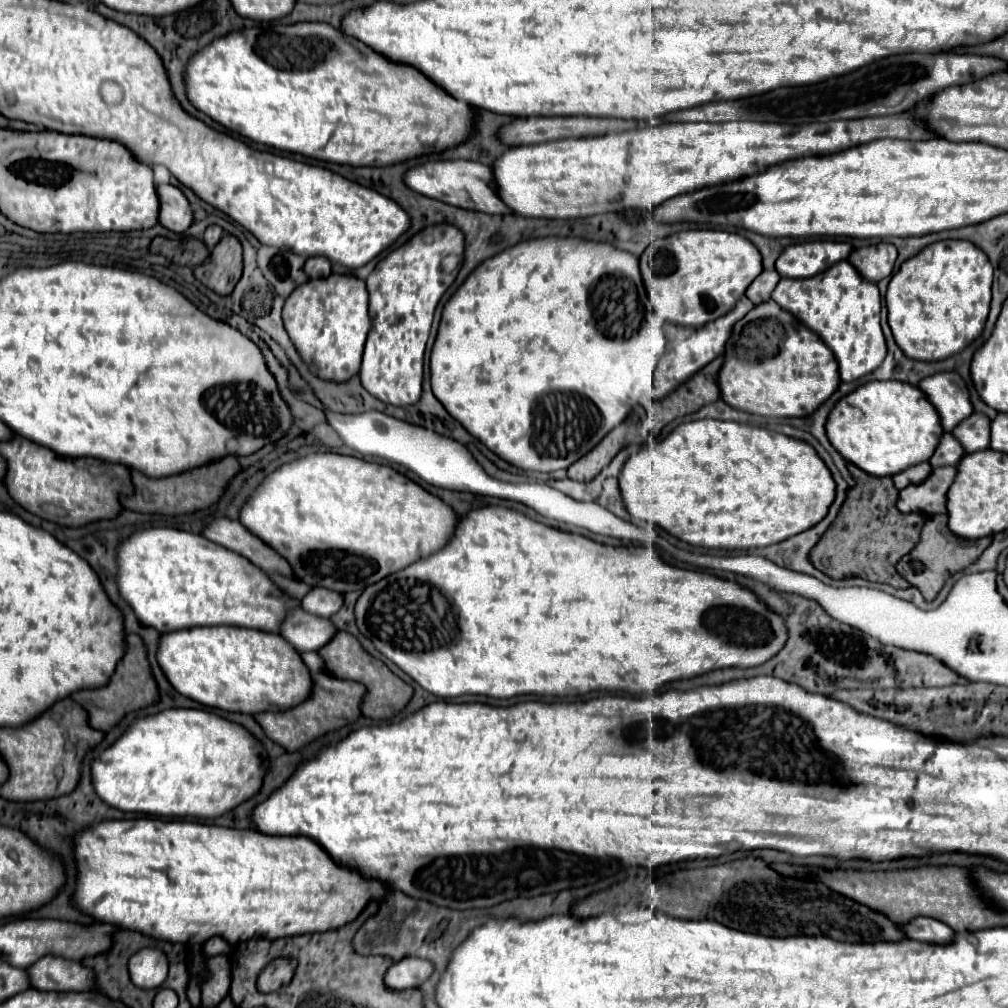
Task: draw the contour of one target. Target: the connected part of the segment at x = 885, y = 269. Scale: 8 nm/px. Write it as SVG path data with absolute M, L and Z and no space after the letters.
M879 243L879 245L867 245L861 249L855 249L849 257L851 265L871 283L879 283L883 277L891 275L897 259L897 249L891 243Z

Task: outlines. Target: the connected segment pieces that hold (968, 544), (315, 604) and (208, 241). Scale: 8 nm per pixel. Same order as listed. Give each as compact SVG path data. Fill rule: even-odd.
M935 515L923 525L921 539L913 547L913 551L907 553L907 557L903 557L899 573L911 585L917 585L917 589L923 593L925 601L933 601L937 597L937 593L941 591L945 579L953 573L963 571L965 567L969 567L989 547L989 543L991 543L991 537L983 537L983 539L975 539L975 541L955 537L947 527L947 517L945 515ZM937 537L939 537L939 541L937 541Z
M311 589L303 599L301 607L317 617L331 617L343 605L341 593L331 593L329 589Z
M211 225L211 227L207 227L203 241L205 241L205 245L207 245L209 249L213 249L213 247L219 243L221 237L223 237L223 229L221 229L219 225Z

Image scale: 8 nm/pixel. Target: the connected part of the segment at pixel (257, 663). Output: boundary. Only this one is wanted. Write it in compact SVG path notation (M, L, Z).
M219 625L163 633L157 647L157 663L177 693L201 705L233 713L255 715L261 711L285 711L293 705L299 705L299 701L305 701L305 697L311 693L311 675L299 653L291 649L291 645L279 637L279 633L267 633L259 629Z

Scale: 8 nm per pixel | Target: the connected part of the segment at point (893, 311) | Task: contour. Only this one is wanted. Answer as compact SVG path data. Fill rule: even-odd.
M937 241L907 259L893 275L885 303L897 345L919 361L947 359L981 335L989 315L993 267L971 241Z

